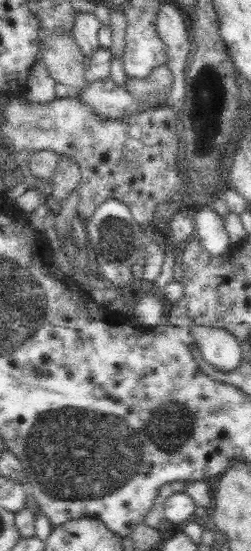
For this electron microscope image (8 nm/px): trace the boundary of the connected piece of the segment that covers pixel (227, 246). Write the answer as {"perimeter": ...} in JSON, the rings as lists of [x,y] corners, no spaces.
{"perimeter":[[[215,204],[206,206],[203,210],[199,211],[196,216],[197,222],[197,237],[204,245],[204,249],[214,257],[230,253],[232,251],[232,241],[230,231],[226,227],[225,217],[222,217],[216,209]]]}

